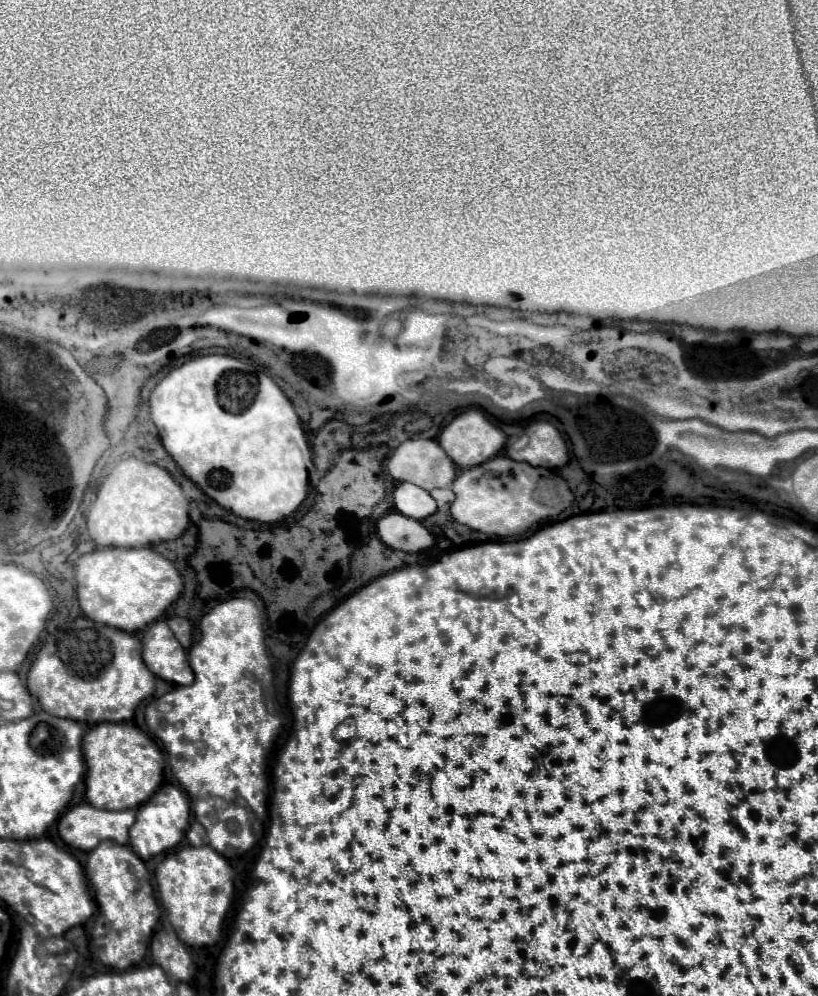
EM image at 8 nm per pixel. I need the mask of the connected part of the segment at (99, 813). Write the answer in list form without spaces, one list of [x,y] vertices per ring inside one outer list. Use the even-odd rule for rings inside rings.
[[[89,803],[71,807],[57,823],[59,837],[65,845],[81,851],[95,849],[101,841],[125,845],[127,831],[133,825],[135,811],[103,811]]]

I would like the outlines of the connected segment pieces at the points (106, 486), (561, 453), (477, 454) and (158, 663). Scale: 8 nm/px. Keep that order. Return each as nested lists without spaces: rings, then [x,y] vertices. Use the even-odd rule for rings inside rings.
[[[135,457],[123,459],[119,465],[115,465],[115,469],[101,483],[97,499],[87,515],[89,537],[101,547],[147,547],[159,541],[173,541],[187,529],[187,525],[189,525],[189,501],[183,495],[181,487],[163,467],[155,463],[145,463]]]
[[[533,421],[525,429],[525,435],[529,437],[529,443],[525,449],[507,447],[507,455],[511,459],[525,461],[535,467],[549,467],[549,469],[557,469],[567,463],[569,459],[567,443],[551,423]]]
[[[469,409],[461,415],[457,415],[439,435],[439,445],[443,451],[459,465],[459,467],[477,467],[489,459],[493,459],[505,445],[507,435],[495,427],[479,409]]]
[[[155,621],[145,629],[143,637],[143,659],[145,665],[167,683],[191,685],[193,671],[187,661],[187,651],[175,639],[167,623]]]

